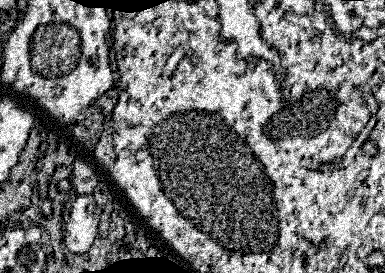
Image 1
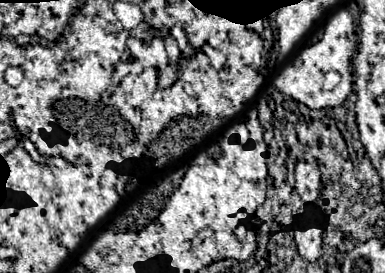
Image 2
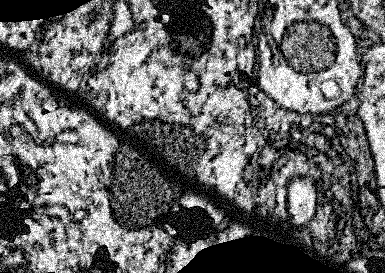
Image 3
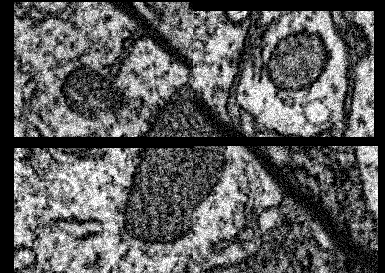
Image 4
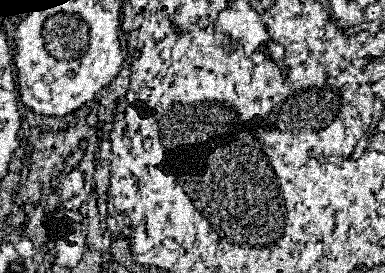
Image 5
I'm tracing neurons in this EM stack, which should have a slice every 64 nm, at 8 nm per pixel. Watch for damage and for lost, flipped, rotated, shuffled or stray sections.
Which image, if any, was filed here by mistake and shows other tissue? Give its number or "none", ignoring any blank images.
none

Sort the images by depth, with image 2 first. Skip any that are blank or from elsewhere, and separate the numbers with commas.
2, 5, 1, 4, 3

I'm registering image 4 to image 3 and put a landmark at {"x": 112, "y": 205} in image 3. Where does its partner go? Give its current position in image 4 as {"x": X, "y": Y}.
{"x": 129, "y": 214}

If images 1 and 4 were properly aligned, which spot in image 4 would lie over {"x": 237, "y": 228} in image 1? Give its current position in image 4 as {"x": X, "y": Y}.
{"x": 169, "y": 220}

